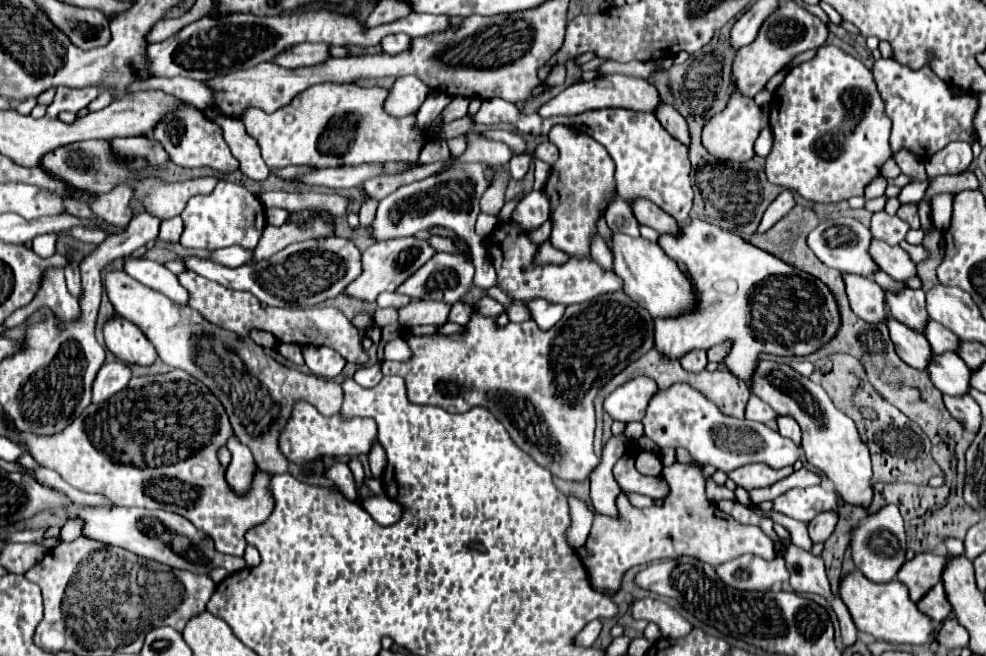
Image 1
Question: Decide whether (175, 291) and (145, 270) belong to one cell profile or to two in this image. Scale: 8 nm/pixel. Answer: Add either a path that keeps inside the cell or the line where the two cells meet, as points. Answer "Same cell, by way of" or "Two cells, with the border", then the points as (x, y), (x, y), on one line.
Same cell, by way of (155, 282)

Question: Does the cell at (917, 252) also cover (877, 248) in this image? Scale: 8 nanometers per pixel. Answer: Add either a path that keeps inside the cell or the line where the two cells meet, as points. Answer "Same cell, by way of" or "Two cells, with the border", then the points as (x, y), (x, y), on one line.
Two cells, with the border (899, 246), (902, 247), (904, 251), (907, 251), (908, 255), (910, 255), (910, 257), (912, 258), (912, 261), (914, 261), (914, 263), (917, 264)

